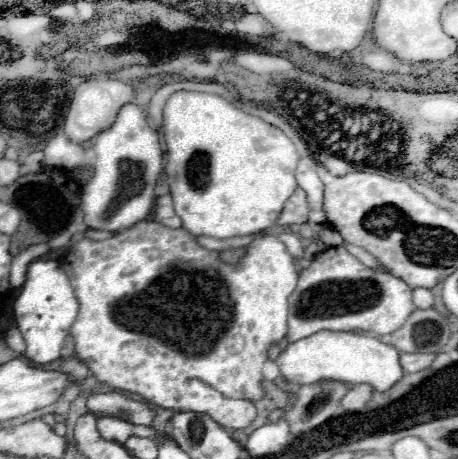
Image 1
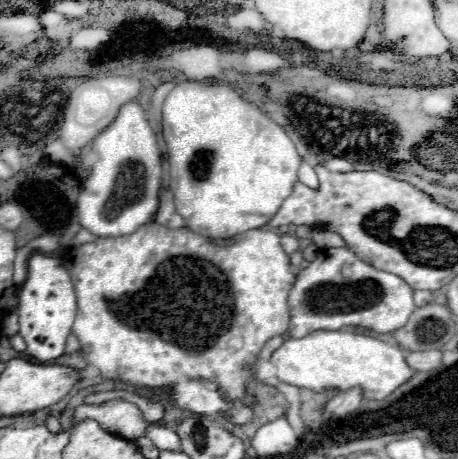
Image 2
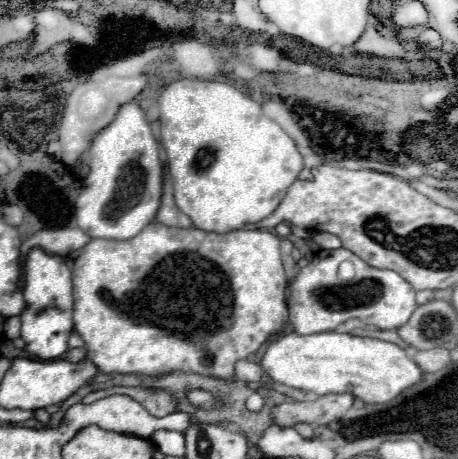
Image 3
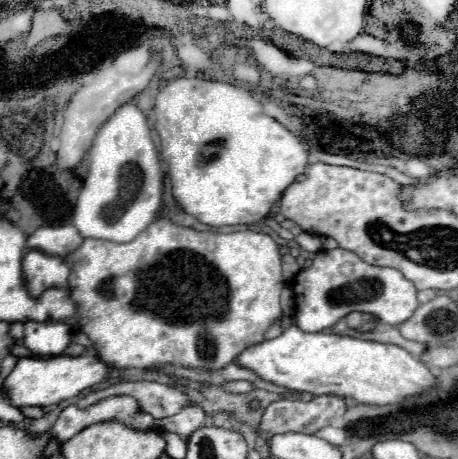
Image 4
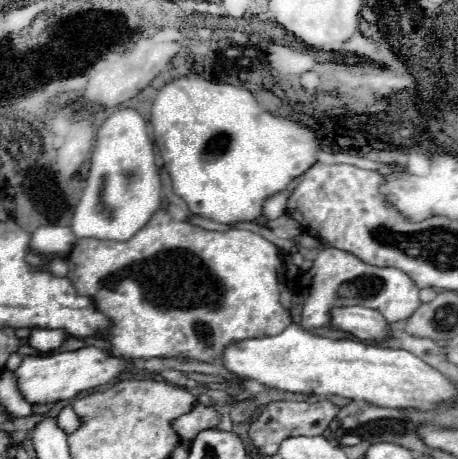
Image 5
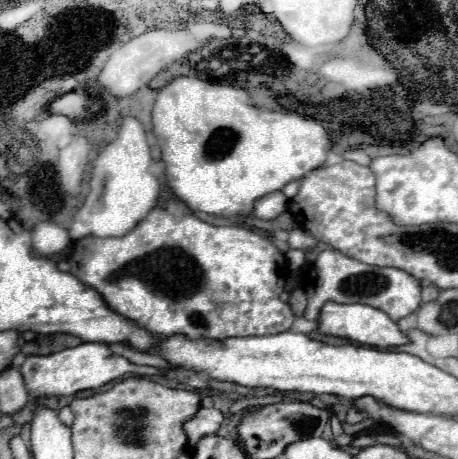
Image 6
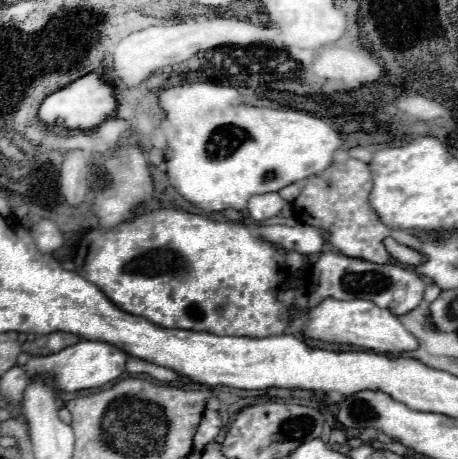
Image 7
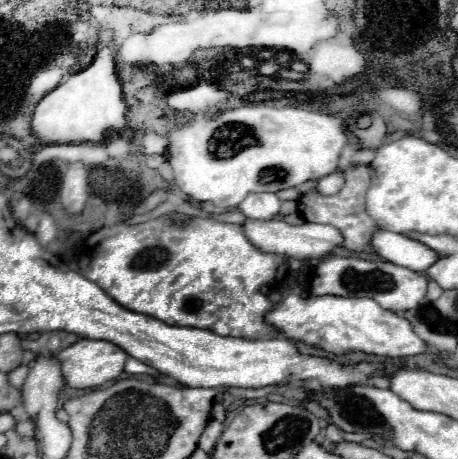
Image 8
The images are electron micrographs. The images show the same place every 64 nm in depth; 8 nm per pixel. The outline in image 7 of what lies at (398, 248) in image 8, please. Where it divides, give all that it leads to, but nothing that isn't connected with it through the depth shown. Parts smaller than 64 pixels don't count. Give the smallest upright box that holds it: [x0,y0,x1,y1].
[382,238,426,268]

